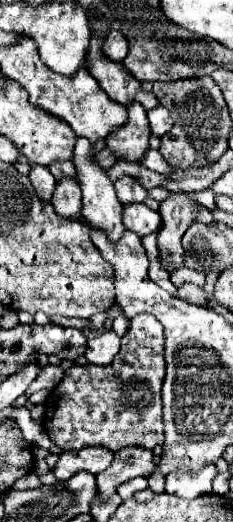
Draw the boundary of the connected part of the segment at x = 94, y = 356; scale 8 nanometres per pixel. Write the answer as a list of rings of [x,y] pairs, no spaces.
[[[108,330],[108,332],[102,332],[100,336],[94,336],[88,340],[88,346],[86,346],[86,360],[90,364],[110,364],[112,358],[118,354],[120,350],[120,338],[118,334],[114,334],[114,330]]]

